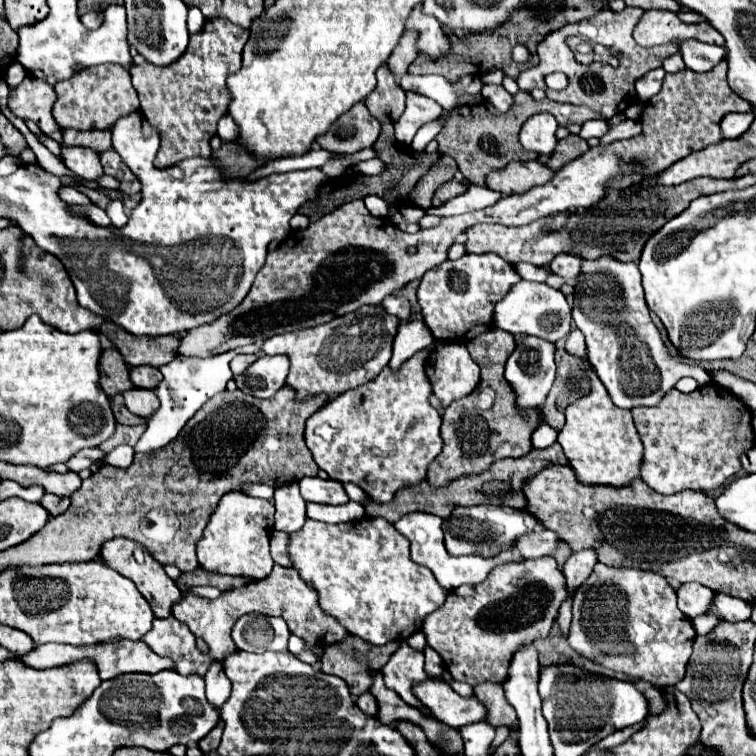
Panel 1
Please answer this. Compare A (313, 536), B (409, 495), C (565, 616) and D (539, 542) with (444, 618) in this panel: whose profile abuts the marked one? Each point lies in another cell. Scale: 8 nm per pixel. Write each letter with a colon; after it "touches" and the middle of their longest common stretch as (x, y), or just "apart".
A: touches (433, 611)
B: apart
C: touches (559, 609)
D: touches (536, 558)

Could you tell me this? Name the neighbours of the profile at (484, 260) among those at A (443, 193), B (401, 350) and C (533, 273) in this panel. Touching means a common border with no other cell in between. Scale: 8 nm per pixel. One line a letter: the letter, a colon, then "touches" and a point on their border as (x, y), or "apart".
A: apart
B: touches (429, 328)
C: touches (516, 272)

